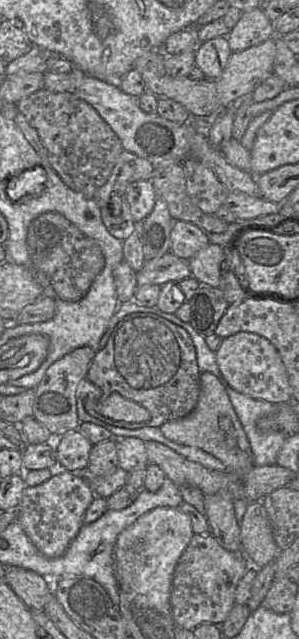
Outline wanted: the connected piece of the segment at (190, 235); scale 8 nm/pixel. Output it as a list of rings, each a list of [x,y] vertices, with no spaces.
[[[174,220],[171,232],[171,251],[174,255],[189,260],[209,242],[208,234],[198,226]]]

